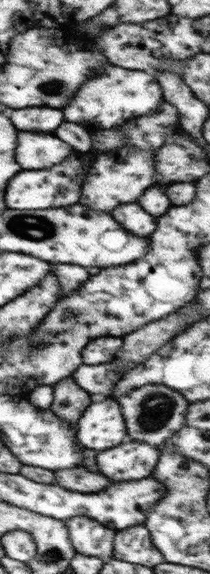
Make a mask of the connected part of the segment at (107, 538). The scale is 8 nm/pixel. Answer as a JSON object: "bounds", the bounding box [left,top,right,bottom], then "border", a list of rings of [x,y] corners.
{"bounds":[64,517,114,557],"border":[[[71,517],[64,521],[68,528],[69,540],[80,555],[88,557],[110,557],[114,531],[88,519],[88,517]]]}

